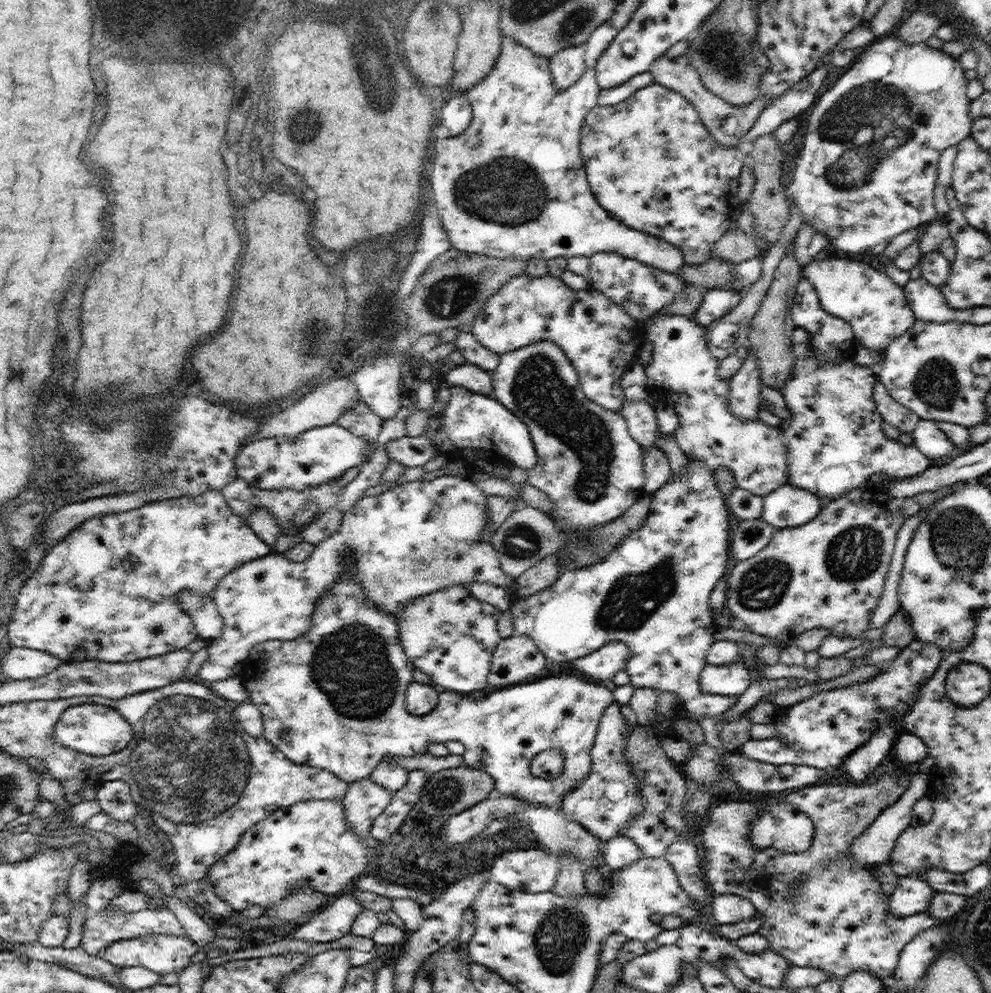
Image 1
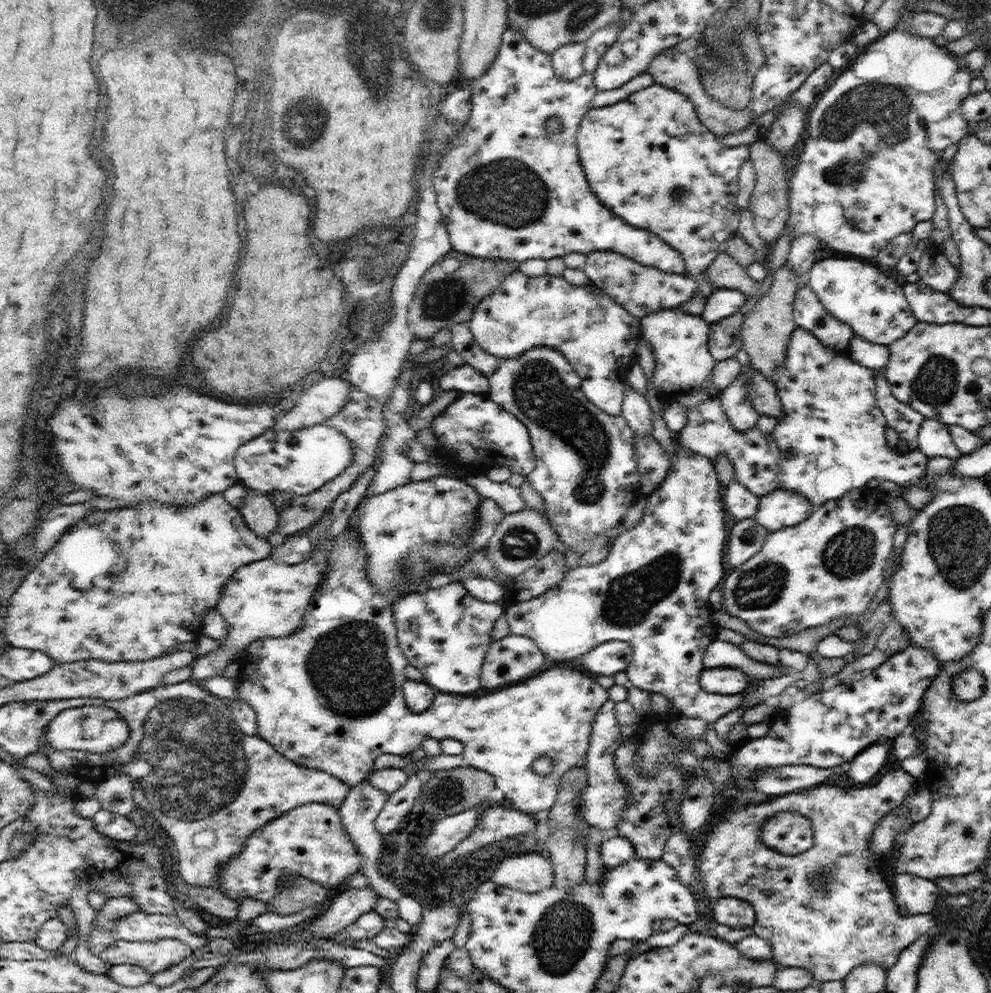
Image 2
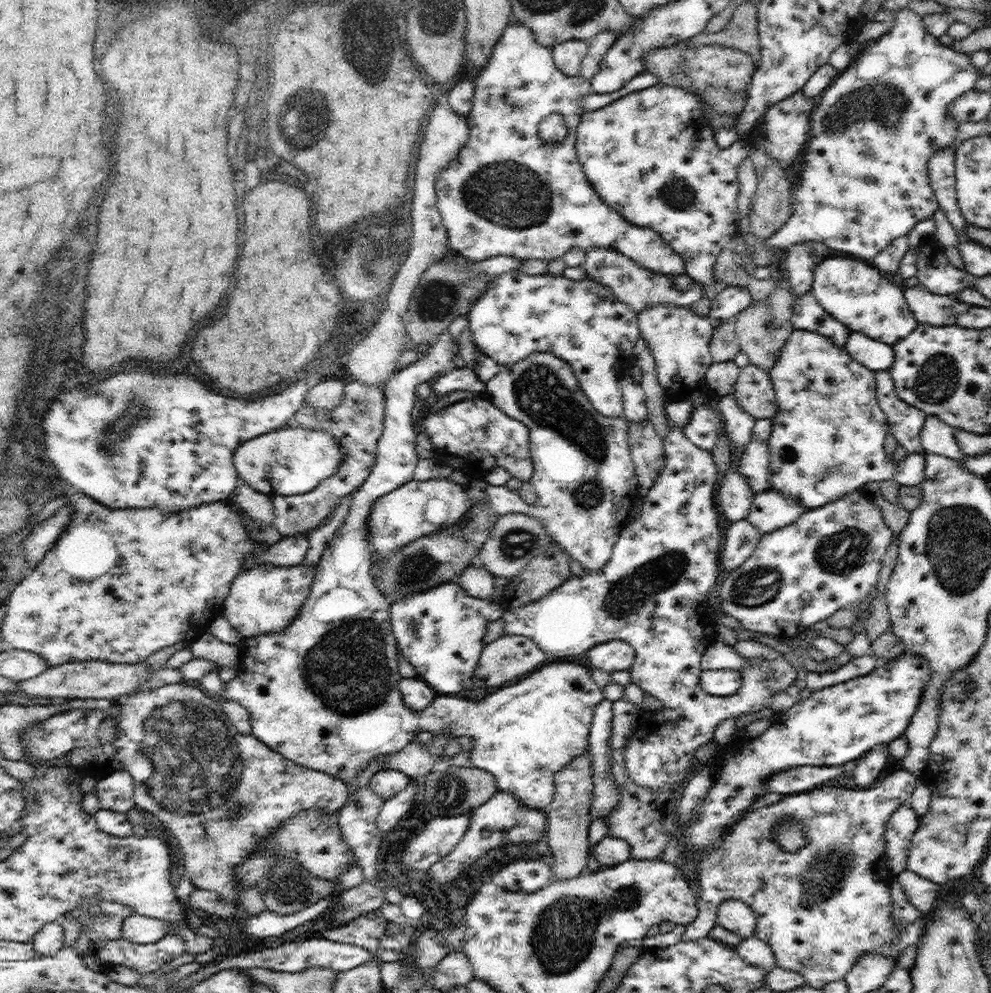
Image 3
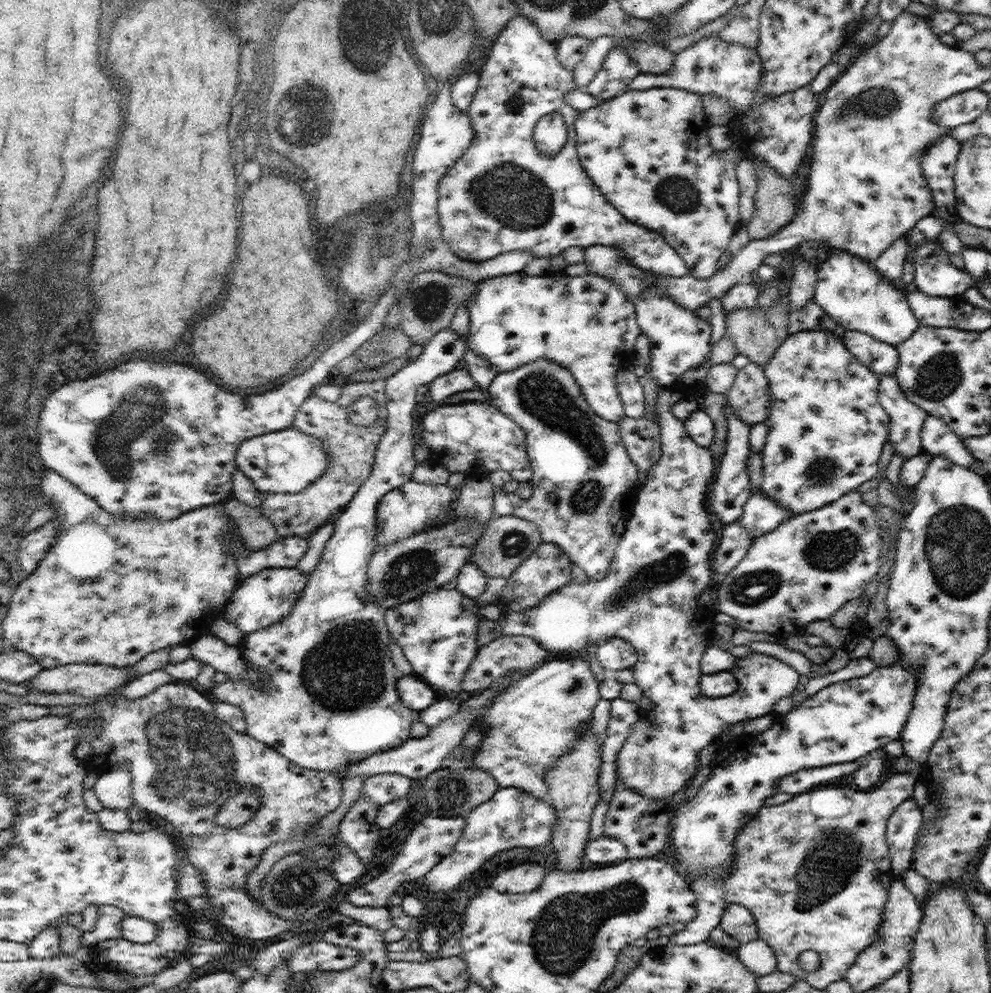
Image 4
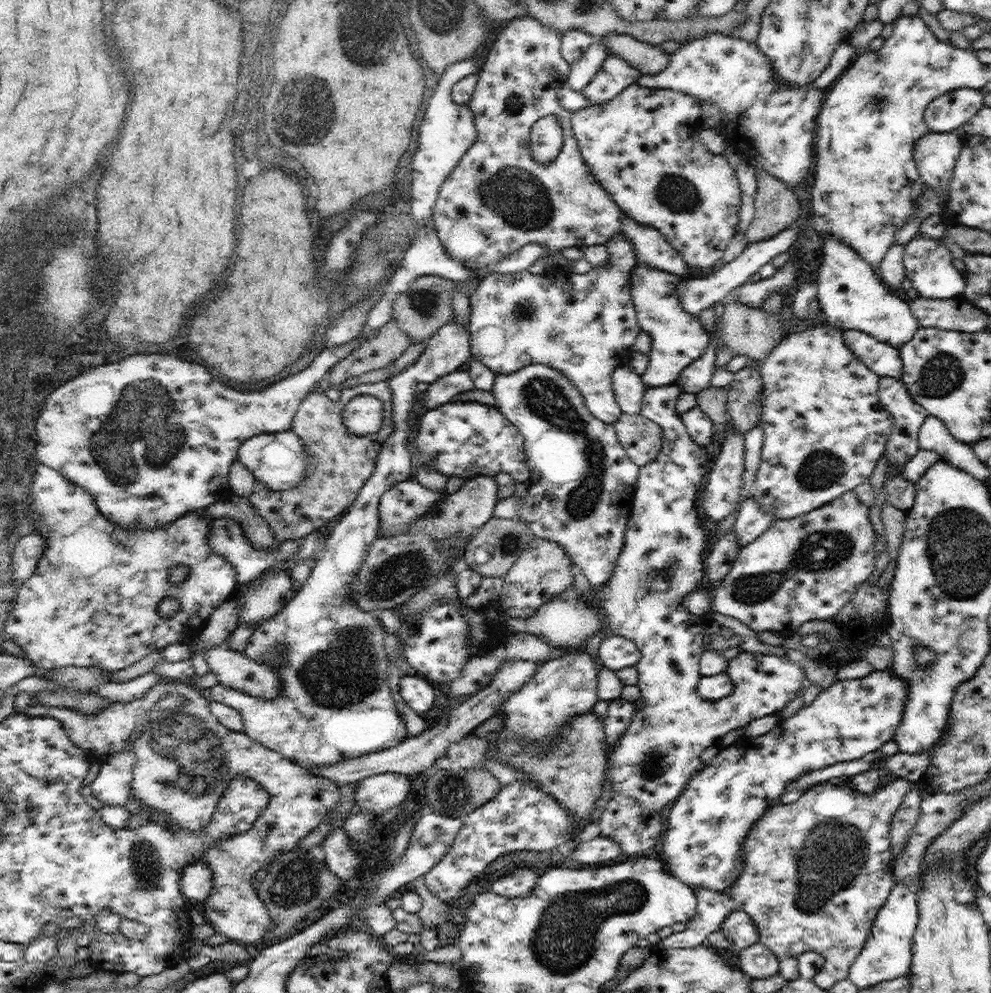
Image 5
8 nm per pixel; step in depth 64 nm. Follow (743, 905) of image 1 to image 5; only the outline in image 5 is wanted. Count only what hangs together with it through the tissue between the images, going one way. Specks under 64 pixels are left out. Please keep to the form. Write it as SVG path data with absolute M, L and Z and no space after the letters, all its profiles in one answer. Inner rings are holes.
M735 910L725 918L725 922L721 924L721 934L731 942L727 956L731 956L733 960L737 960L747 946L759 942L755 922L743 910Z

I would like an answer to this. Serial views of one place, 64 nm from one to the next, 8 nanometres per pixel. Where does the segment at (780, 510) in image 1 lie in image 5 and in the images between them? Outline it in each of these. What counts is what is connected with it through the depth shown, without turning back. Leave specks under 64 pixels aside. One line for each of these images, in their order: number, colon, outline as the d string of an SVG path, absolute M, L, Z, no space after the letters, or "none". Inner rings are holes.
2: M777 488L759 498L755 518L771 534L781 528L789 528L789 526L797 526L799 522L805 522L811 510L813 504L803 494Z
3: M767 490L753 496L745 520L749 520L749 524L755 526L763 536L781 530L783 526L791 526L791 522L795 522L805 510L807 508L801 506L795 498L785 498L781 492Z
4: M759 490L755 494L751 494L747 498L747 502L743 504L743 512L741 516L735 520L741 526L745 526L745 530L755 538L769 534L771 530L775 530L779 526L779 522L789 520L793 514L785 508L781 508L773 498L761 494Z
5: M747 498L739 504L737 520L733 524L733 530L739 538L739 546L751 544L757 536L765 534L769 526L775 522L775 516L771 512L765 512L753 498Z

